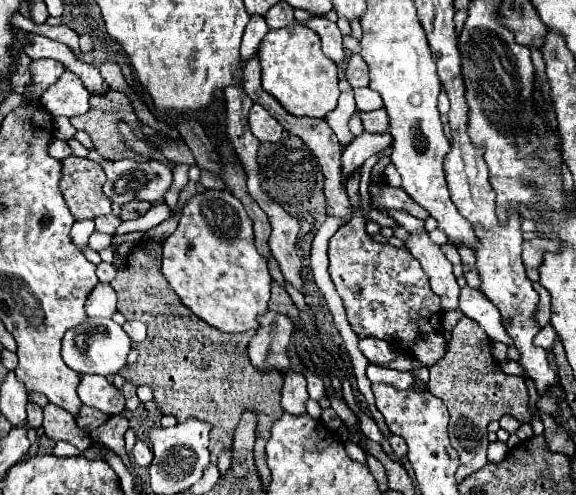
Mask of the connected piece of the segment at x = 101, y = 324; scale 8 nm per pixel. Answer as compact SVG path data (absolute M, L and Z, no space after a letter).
M88 317L82 325L76 325L74 329L70 329L64 335L62 359L78 375L96 373L96 375L104 375L104 377L112 379L122 367L126 367L130 349L132 349L132 339L126 335L126 331L116 321Z

